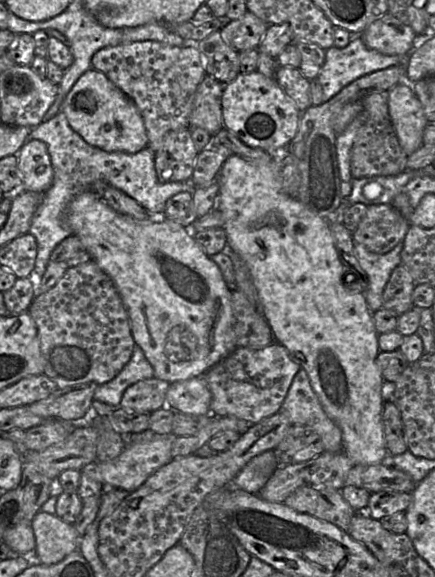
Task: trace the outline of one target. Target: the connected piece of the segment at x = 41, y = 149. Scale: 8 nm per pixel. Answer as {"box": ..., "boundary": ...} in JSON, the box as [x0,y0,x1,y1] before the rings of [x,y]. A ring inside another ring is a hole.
{"box":[17,140,54,193],"boundary":[[[31,140],[17,153],[18,170],[22,178],[20,189],[45,193],[53,182],[54,171],[47,146],[39,140]]]}

